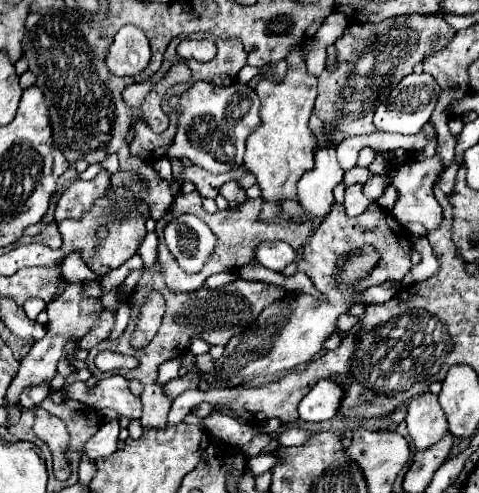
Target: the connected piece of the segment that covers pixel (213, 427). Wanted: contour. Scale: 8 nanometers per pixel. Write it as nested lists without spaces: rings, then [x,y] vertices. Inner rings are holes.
[[[213,411],[211,415],[207,415],[203,419],[203,425],[217,439],[221,439],[221,441],[225,441],[233,447],[243,447],[257,433],[255,425],[251,425],[247,421],[241,421],[233,415],[229,415],[229,413],[221,413],[221,411]]]

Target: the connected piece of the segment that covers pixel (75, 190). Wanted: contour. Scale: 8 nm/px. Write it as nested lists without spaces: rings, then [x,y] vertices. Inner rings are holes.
[[[103,169],[95,179],[91,181],[83,181],[83,179],[75,179],[59,197],[57,207],[55,207],[55,221],[63,221],[63,219],[81,219],[85,211],[91,209],[91,205],[95,203],[97,197],[101,197],[105,193],[105,189],[109,187],[109,173]]]

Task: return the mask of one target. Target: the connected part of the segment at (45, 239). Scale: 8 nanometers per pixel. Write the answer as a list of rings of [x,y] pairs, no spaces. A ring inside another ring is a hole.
[[[53,221],[53,223],[45,223],[39,235],[35,235],[35,237],[21,237],[21,241],[17,241],[15,245],[19,245],[19,243],[47,243],[49,247],[60,247],[62,245],[62,237],[57,223]]]

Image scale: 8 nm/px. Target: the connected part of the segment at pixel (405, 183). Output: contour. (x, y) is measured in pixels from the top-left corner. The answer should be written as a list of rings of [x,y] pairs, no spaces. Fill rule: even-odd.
[[[433,155],[431,159],[423,159],[423,161],[409,161],[393,170],[392,184],[398,189],[399,196],[391,215],[401,225],[415,221],[415,223],[421,223],[427,231],[437,229],[437,225],[441,223],[441,205],[433,197],[433,181],[437,181],[441,171],[443,171],[443,165],[441,165],[441,157],[437,155]]]

